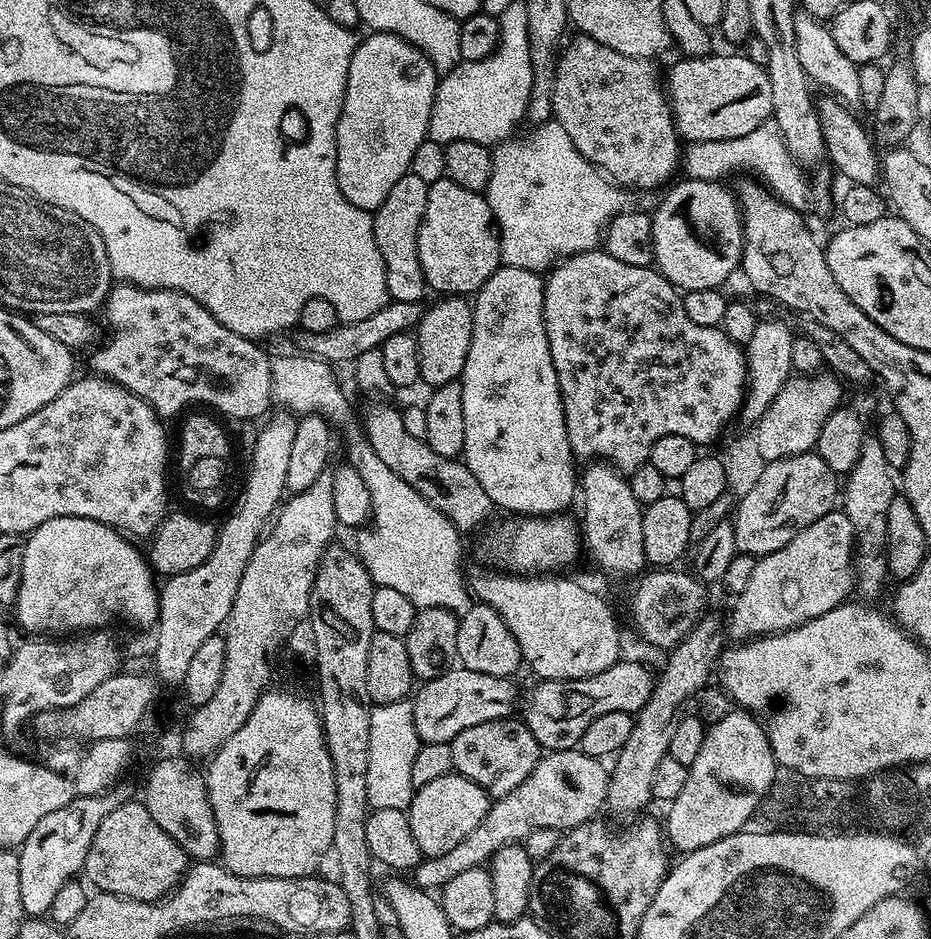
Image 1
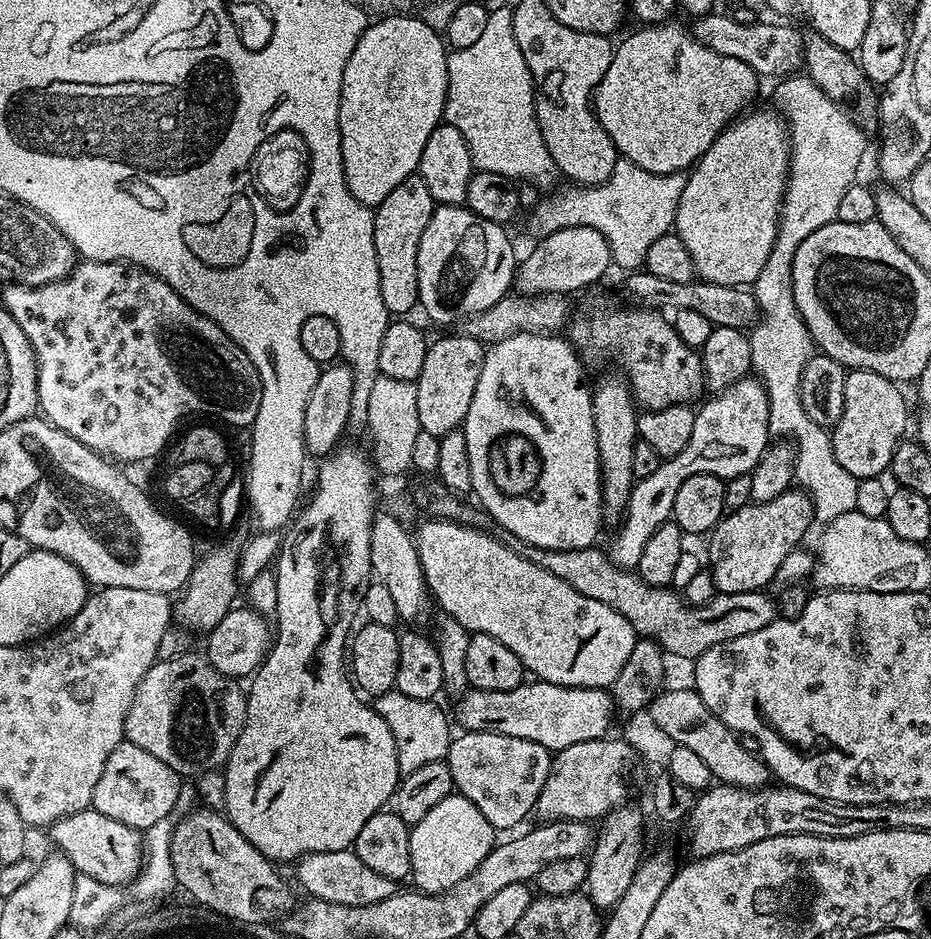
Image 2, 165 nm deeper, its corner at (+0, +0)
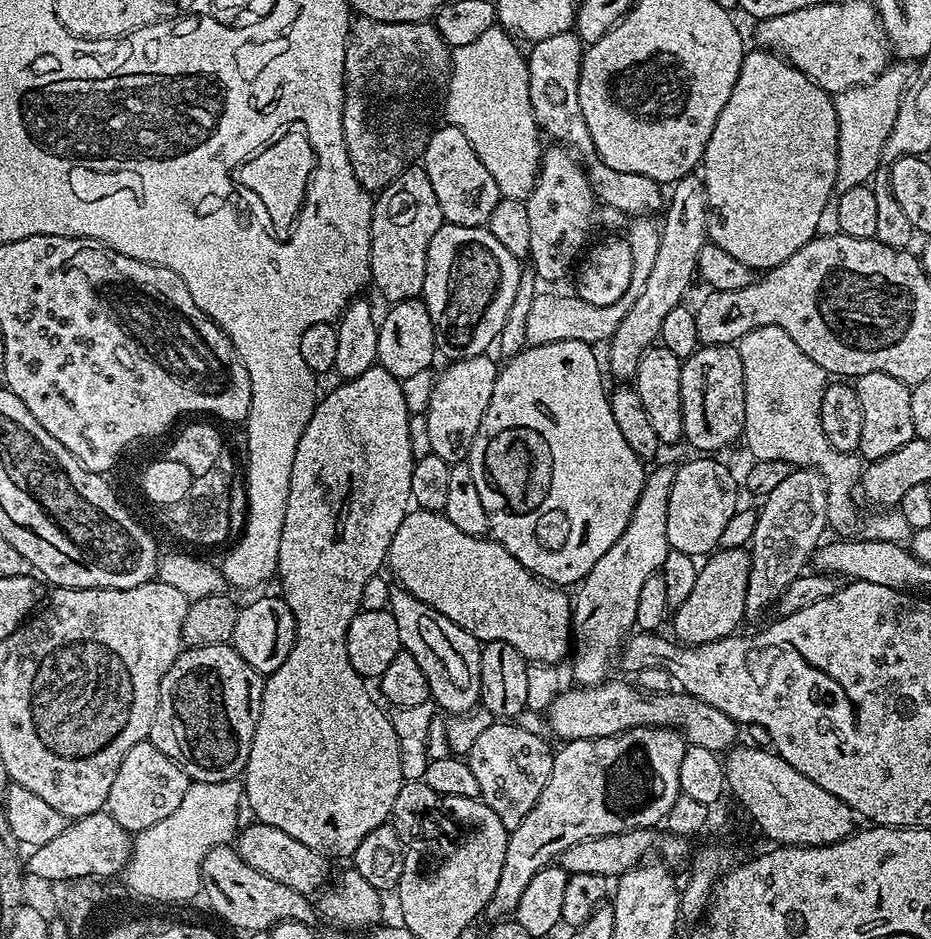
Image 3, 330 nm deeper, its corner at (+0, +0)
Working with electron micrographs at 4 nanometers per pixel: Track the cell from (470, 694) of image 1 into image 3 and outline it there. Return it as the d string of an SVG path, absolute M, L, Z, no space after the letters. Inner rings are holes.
M614 678L604 681L600 685L574 686L572 690L563 689L548 709L550 724L555 734L560 737L558 739L564 742L597 740L600 737L616 736L618 733L626 732L632 728L675 727L679 728L688 744L703 746L717 754L729 751L737 745L740 726L735 720L724 714L722 710L717 710L709 703L702 702L701 699L696 699L692 695L678 690L670 691L666 695L656 693L646 695L631 683L628 684Z

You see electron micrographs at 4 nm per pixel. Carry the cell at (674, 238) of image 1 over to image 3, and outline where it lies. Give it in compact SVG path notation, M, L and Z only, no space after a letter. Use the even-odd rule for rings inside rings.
M772 50L749 51L744 57L744 65L738 74L738 82L734 82L734 90L730 94L730 102L722 106L722 114L718 114L718 122L714 122L714 134L710 134L710 142L706 142L702 161L702 179L708 203L708 239L711 243L722 246L726 254L738 258L738 262L746 262L753 270L777 268L790 254L794 254L806 242L810 242L818 233L818 218L822 210L833 199L836 192L836 174L838 172L838 114L836 101L826 90L822 90L802 70L789 64L783 56Z

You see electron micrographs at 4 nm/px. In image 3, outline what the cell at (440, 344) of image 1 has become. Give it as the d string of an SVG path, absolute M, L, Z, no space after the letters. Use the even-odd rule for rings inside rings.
M491 355L475 356L465 360L453 360L444 373L435 377L433 392L430 394L426 411L428 418L428 444L431 455L442 458L448 465L467 461L468 451L478 426L490 406L490 394L494 394L494 382L498 364L491 360Z

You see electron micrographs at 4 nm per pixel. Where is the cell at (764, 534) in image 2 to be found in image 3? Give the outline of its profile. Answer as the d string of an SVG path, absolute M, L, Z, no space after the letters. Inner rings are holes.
M720 548L711 553L699 565L696 577L694 578L694 590L686 597L686 602L675 605L674 611L670 616L670 628L672 624L671 635L675 637L681 645L695 646L721 640L723 636L731 636L737 631L736 628L743 620L746 620L744 607L746 606L746 586L750 578L750 568L752 566L751 555L744 548Z

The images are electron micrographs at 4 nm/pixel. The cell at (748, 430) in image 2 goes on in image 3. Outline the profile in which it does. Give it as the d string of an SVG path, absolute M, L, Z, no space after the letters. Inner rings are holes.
M656 468L647 473L642 486L642 494L638 494L638 502L632 511L630 522L626 522L626 530L622 530L622 538L594 562L594 570L586 574L586 578L578 585L580 593L574 596L572 605L572 635L574 637L574 655L572 660L572 676L577 685L600 685L609 679L608 667L613 667L618 653L630 633L636 628L638 614L638 593L646 578L657 575L667 565L670 555L668 539L666 538L666 506L670 498L670 486L674 482L676 468Z

